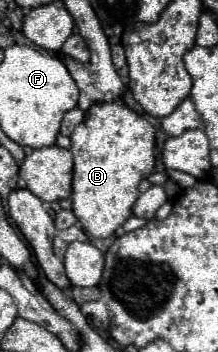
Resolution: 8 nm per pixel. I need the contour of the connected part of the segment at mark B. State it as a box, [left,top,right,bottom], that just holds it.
[71,101,155,238]

